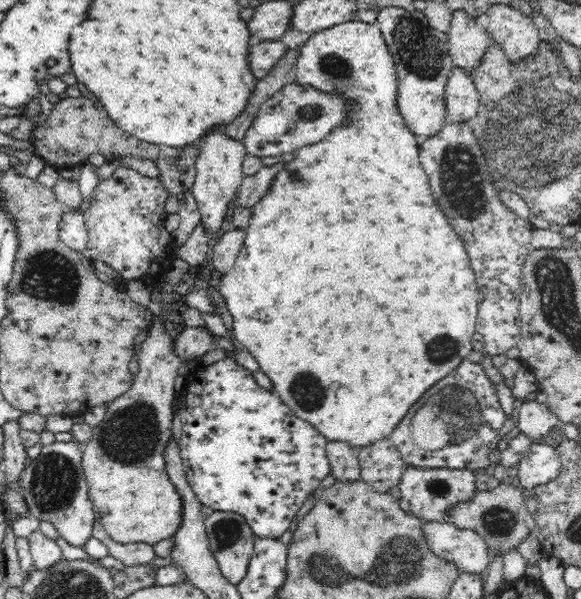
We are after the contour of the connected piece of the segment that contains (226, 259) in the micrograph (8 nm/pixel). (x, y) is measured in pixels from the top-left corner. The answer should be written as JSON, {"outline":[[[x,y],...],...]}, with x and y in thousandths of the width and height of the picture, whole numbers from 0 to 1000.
{"outline":[[[403,382],[389,386],[365,411],[365,441],[370,451],[386,459],[403,447],[406,429],[417,414],[422,386]]]}

